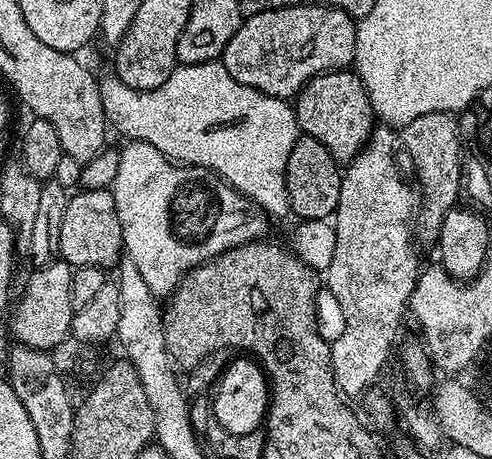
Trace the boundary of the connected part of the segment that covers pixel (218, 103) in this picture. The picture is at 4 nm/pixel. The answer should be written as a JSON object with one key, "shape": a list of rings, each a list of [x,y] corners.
{"shape":[[[223,61],[199,62],[198,64],[177,65],[176,69],[170,72],[170,76],[166,76],[166,80],[162,84],[158,84],[158,88],[153,90],[135,90],[126,84],[122,84],[122,80],[115,72],[108,74],[100,74],[98,78],[100,84],[100,95],[102,96],[102,108],[104,109],[104,121],[109,127],[112,126],[120,134],[125,134],[125,139],[133,142],[145,142],[152,144],[154,148],[158,148],[158,152],[162,152],[172,162],[179,162],[186,166],[202,166],[206,170],[212,171],[217,178],[225,181],[232,186],[237,192],[243,194],[253,206],[259,208],[265,215],[289,213],[288,209],[288,193],[286,192],[286,160],[290,160],[290,148],[294,148],[296,139],[301,137],[302,131],[296,124],[296,111],[283,98],[275,98],[266,92],[258,92],[254,88],[250,88],[246,84],[238,84],[238,80],[234,80],[234,76],[230,76],[230,72],[226,72]]]}

